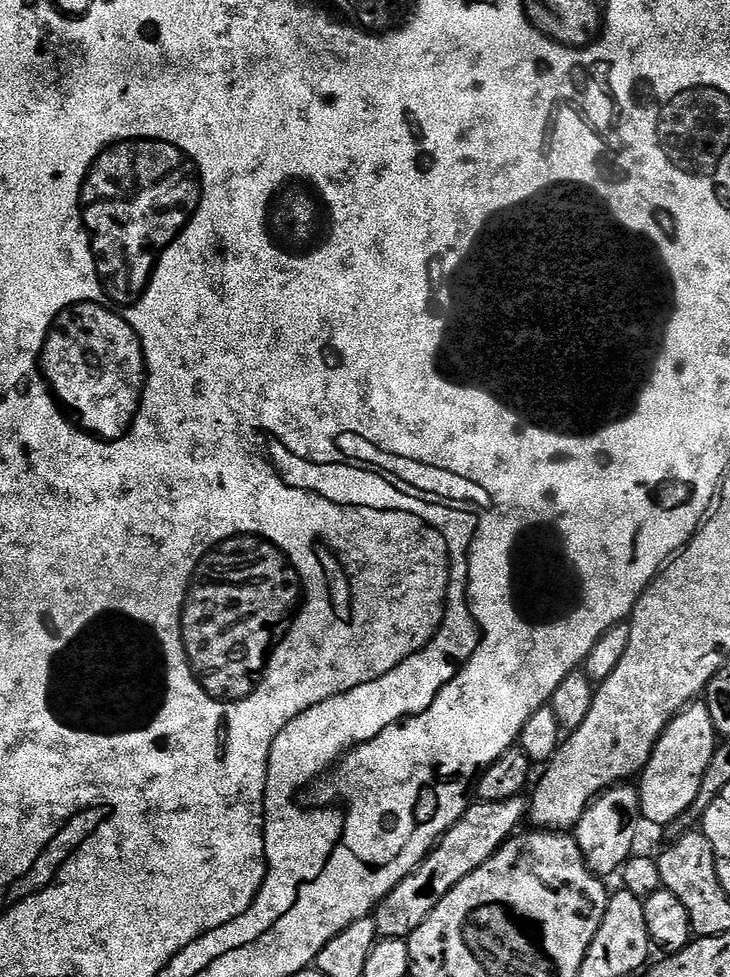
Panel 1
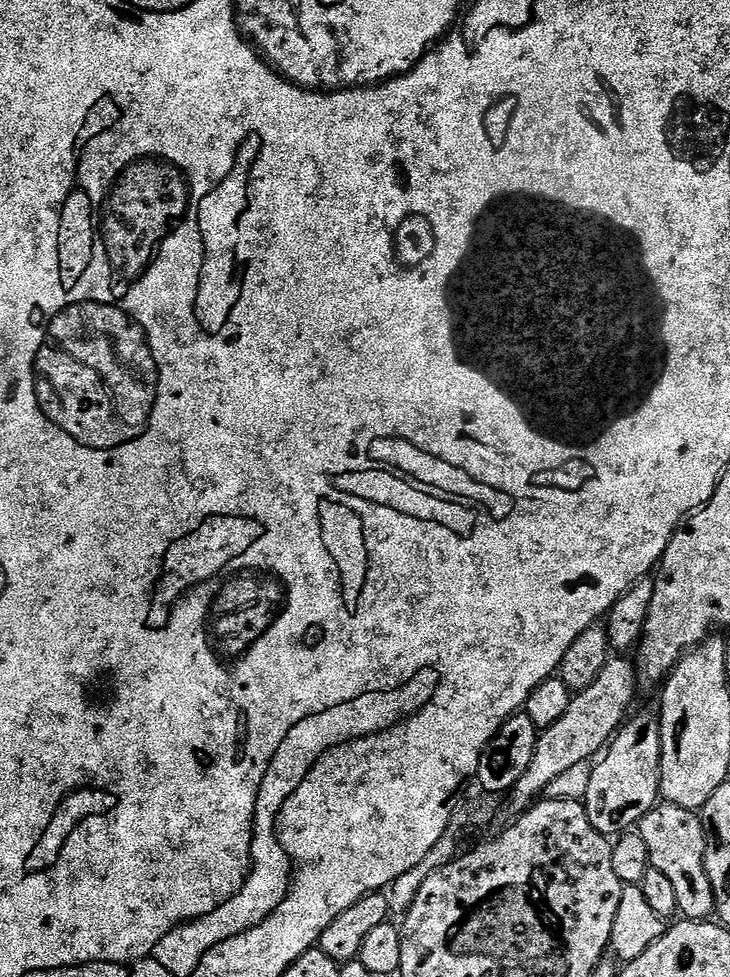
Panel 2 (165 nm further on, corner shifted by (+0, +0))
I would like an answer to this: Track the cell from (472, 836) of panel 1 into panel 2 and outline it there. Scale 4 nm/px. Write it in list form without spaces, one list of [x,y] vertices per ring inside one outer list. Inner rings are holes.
[[[612,658],[602,674],[598,674],[598,678],[594,678],[594,682],[586,686],[586,690],[573,695],[570,706],[566,706],[566,714],[562,714],[562,718],[558,718],[554,726],[540,732],[534,759],[526,774],[518,778],[511,790],[513,813],[527,812],[533,801],[547,793],[554,778],[566,774],[566,770],[573,766],[589,763],[607,749],[612,737],[620,731],[629,715],[628,707],[636,696],[636,688],[638,689],[638,680],[634,675],[633,661],[628,658]]]

